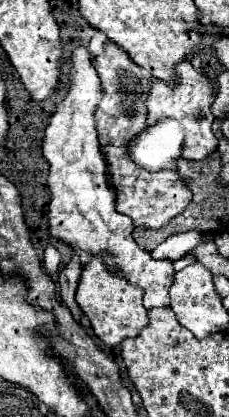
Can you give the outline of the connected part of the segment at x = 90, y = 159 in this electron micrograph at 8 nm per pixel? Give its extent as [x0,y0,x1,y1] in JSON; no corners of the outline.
[42,46,176,310]

